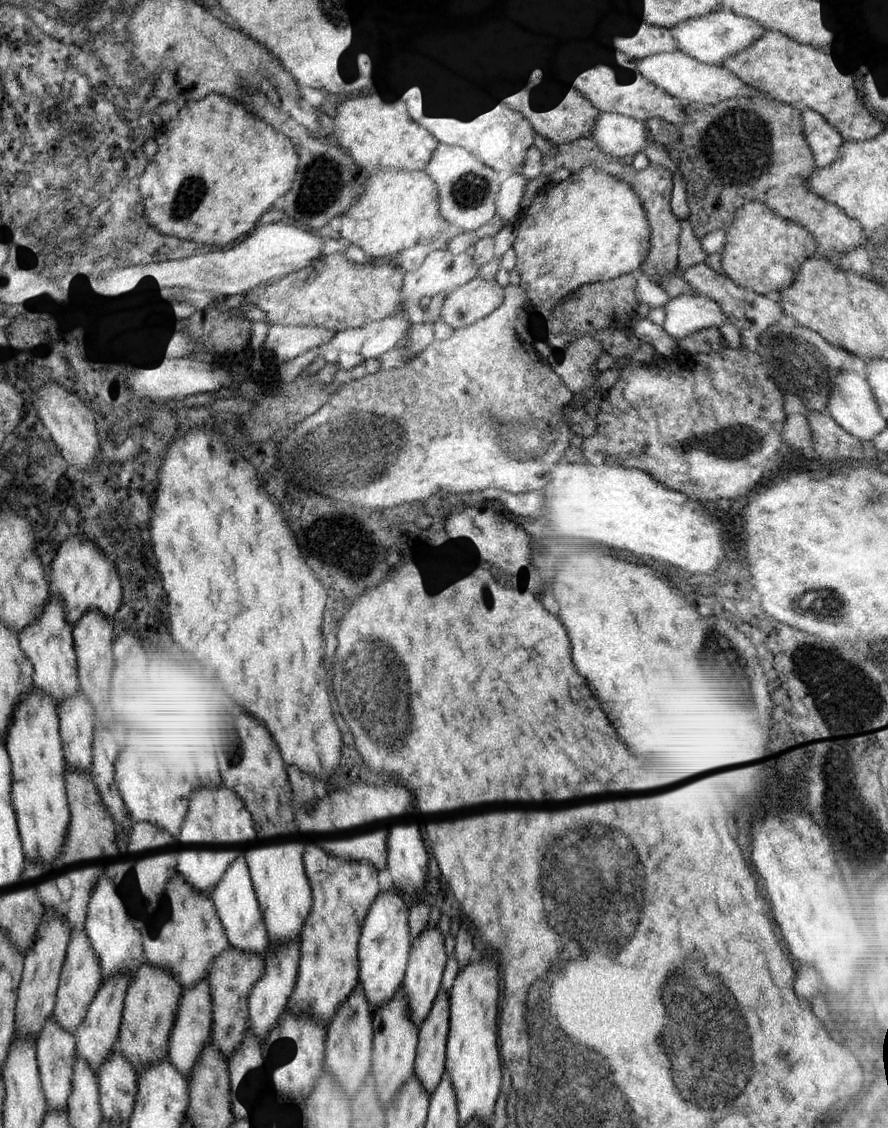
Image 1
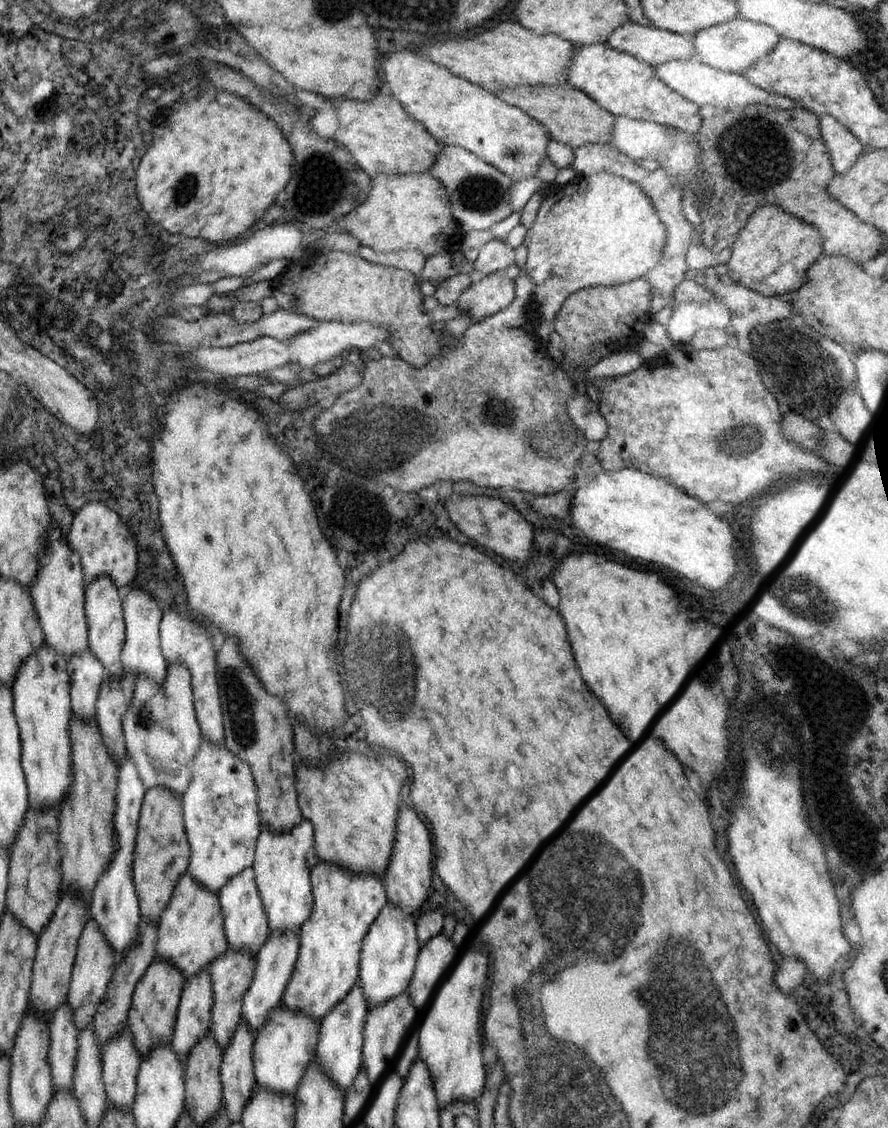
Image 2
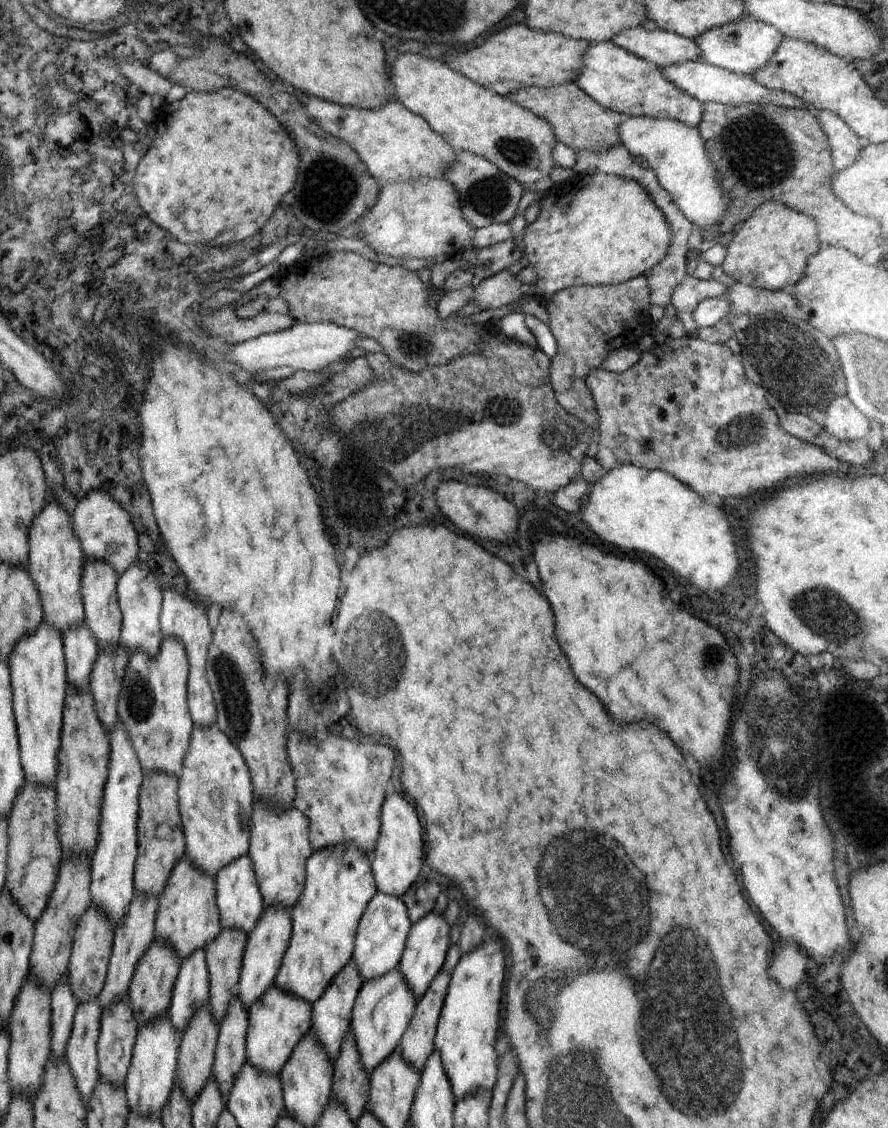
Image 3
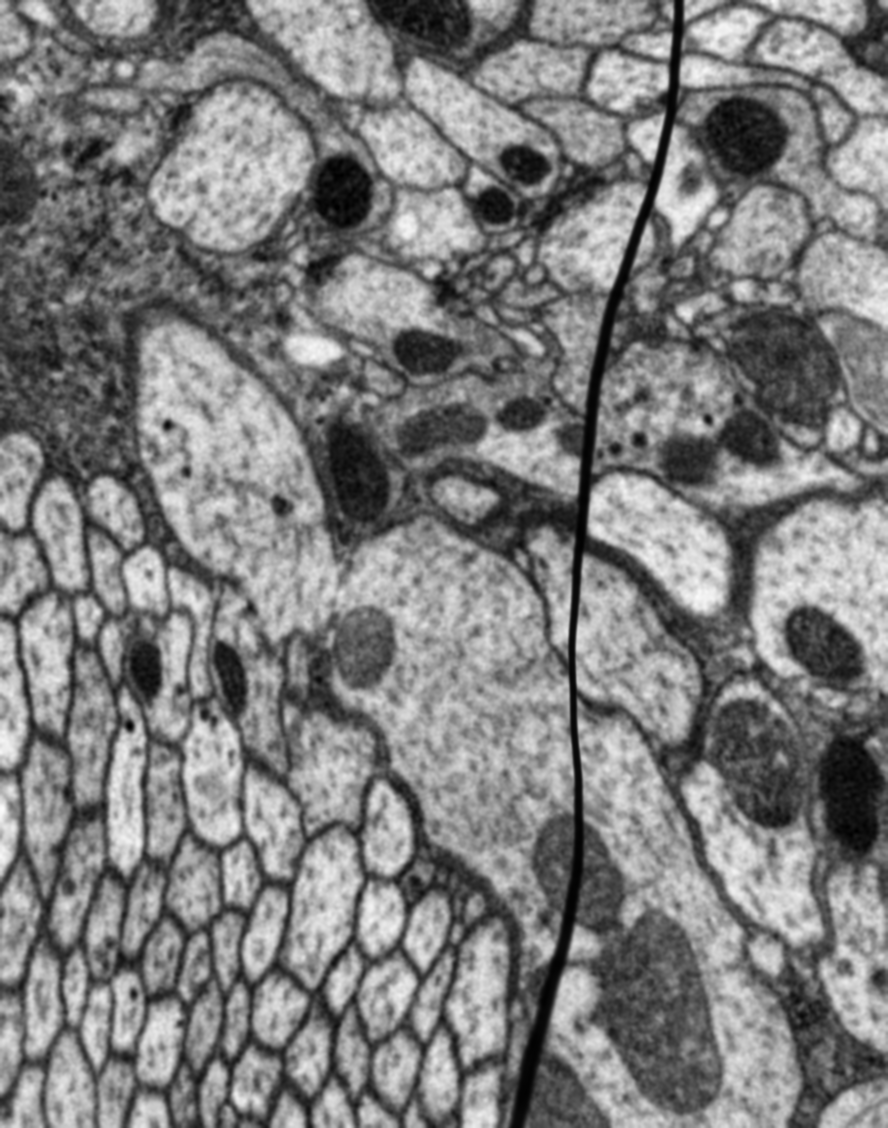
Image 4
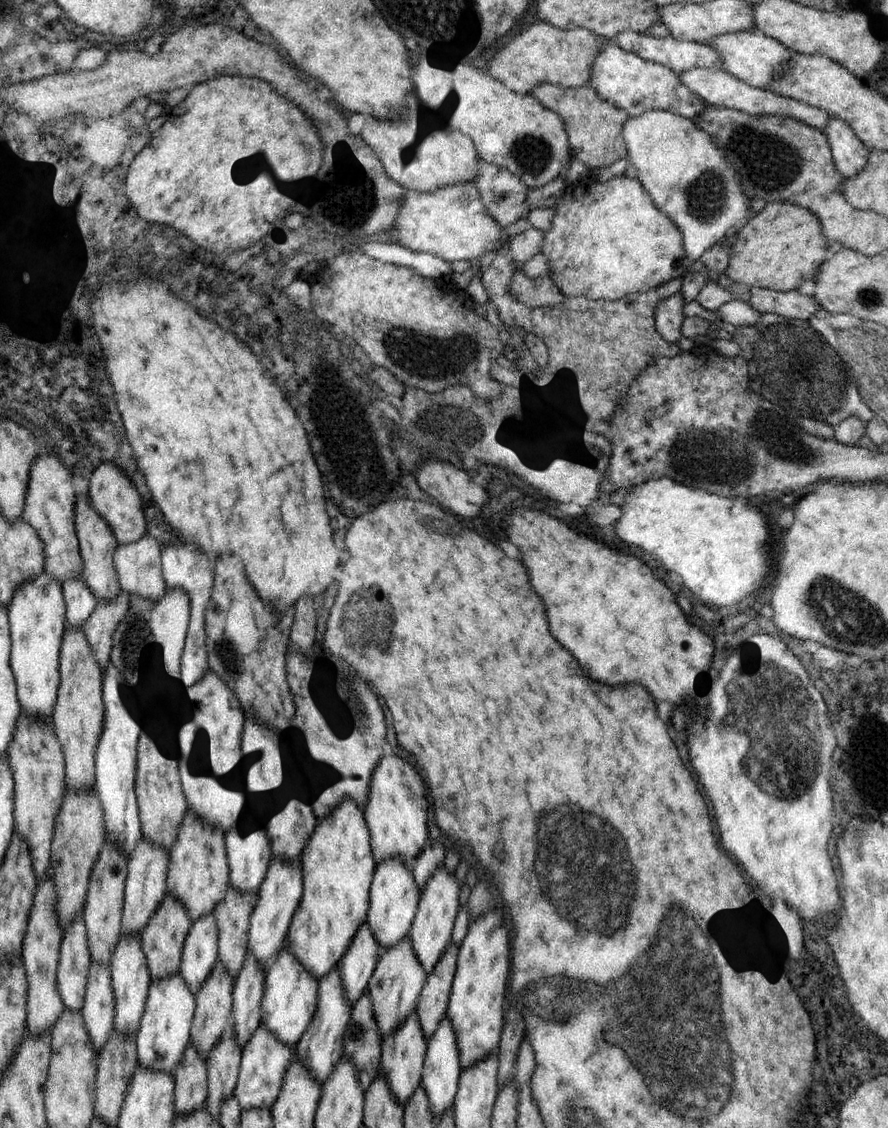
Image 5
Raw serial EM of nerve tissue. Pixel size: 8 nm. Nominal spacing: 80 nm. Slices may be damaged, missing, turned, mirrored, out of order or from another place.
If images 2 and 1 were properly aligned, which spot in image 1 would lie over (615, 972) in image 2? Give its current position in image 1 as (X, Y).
(622, 963)

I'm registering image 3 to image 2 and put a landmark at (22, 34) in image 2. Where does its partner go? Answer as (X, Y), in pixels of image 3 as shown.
(21, 34)

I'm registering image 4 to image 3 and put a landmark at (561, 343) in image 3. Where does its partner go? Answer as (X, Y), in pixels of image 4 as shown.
(568, 349)

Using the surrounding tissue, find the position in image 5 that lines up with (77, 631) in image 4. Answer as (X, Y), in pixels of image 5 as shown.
(66, 636)

